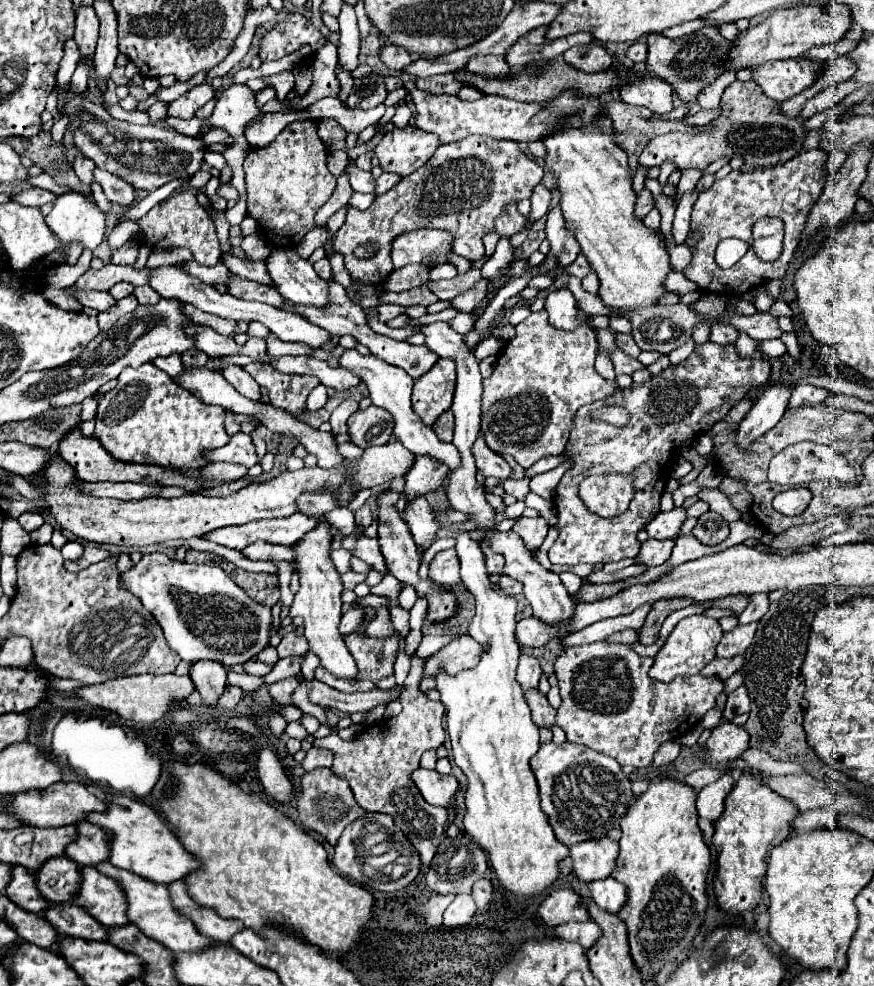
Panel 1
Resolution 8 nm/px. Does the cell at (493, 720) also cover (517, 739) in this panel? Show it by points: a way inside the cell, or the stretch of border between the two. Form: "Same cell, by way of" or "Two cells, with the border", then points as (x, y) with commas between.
Same cell, by way of (501, 732)

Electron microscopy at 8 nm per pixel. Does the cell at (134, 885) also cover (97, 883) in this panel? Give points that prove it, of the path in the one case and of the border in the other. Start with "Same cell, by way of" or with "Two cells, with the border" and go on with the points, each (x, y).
Two cells, with the border (96, 867), (96, 870), (104, 874), (104, 876), (116, 880), (121, 891), (124, 891), (125, 901), (127, 901), (125, 917), (128, 917), (129, 923)

